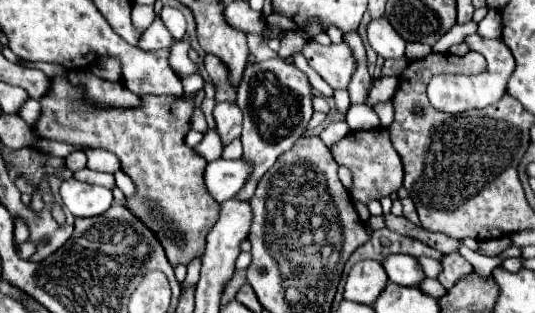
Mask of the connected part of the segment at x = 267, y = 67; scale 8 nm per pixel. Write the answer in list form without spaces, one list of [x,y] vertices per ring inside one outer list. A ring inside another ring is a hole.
[[[268,59],[262,63],[248,65],[238,87],[238,101],[236,105],[244,113],[244,129],[242,129],[242,145],[244,155],[242,159],[252,165],[252,173],[244,187],[236,193],[236,201],[250,201],[256,185],[260,183],[262,175],[274,165],[274,161],[288,151],[298,137],[304,135],[306,125],[312,117],[312,91],[308,77],[288,61]]]

